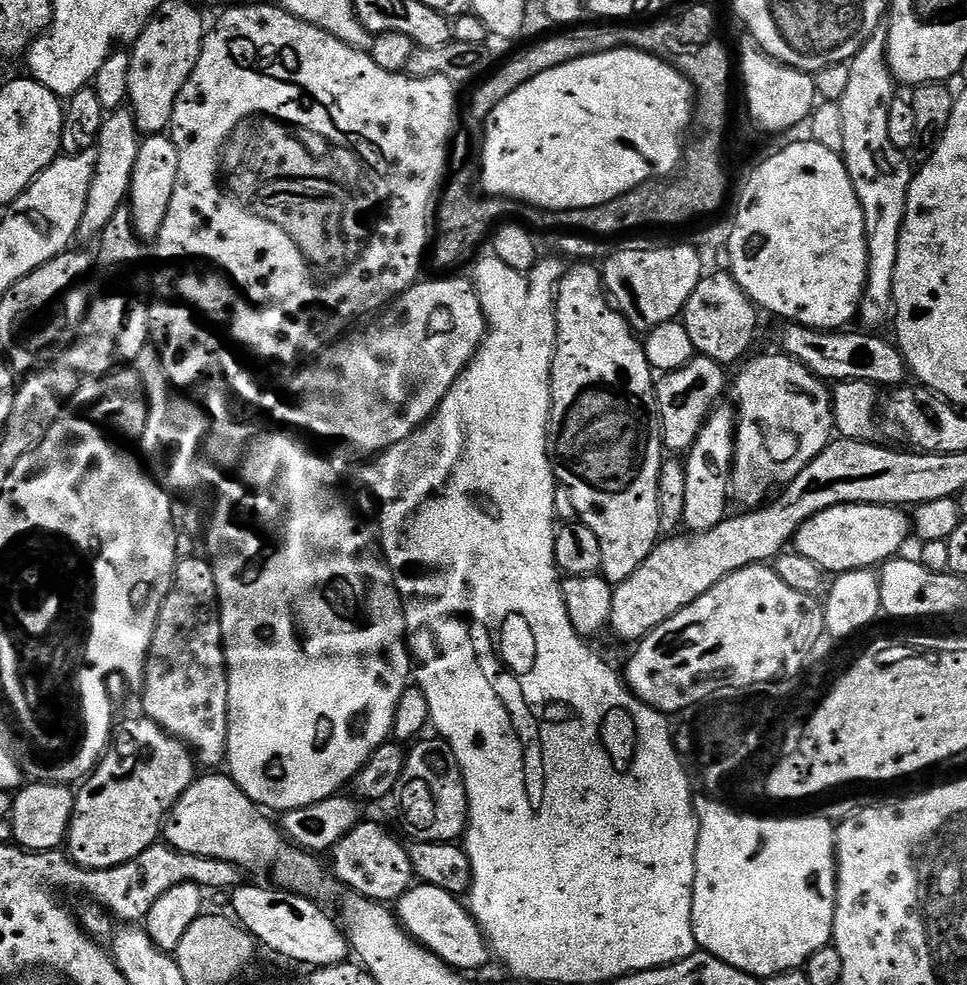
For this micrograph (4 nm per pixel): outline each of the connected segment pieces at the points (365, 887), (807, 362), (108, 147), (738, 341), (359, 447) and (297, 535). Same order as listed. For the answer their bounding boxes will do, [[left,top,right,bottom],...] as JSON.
[[331,822,414,906],[776,322,909,390],[76,107,142,241],[682,270,756,366],[283,278,486,458],[206,432,413,814]]

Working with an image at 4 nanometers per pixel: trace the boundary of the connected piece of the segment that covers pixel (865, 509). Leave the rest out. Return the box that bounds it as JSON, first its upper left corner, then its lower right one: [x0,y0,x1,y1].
[794,504,910,574]

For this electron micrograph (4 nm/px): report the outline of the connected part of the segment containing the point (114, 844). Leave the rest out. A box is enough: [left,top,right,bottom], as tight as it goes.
[66,719,198,870]

